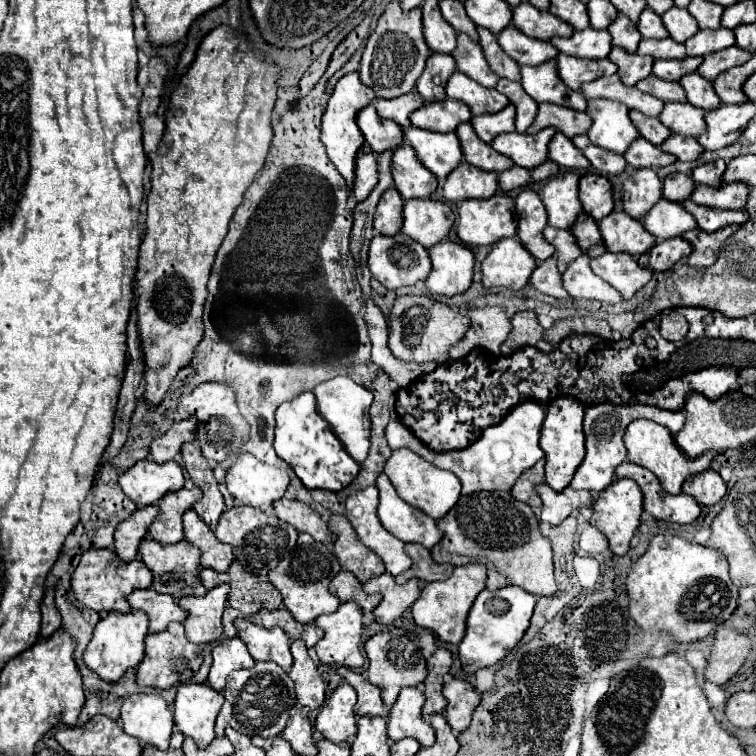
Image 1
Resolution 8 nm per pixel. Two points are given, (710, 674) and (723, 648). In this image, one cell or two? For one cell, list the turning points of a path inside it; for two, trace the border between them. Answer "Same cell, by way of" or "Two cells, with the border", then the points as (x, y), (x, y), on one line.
Same cell, by way of (721, 661)

